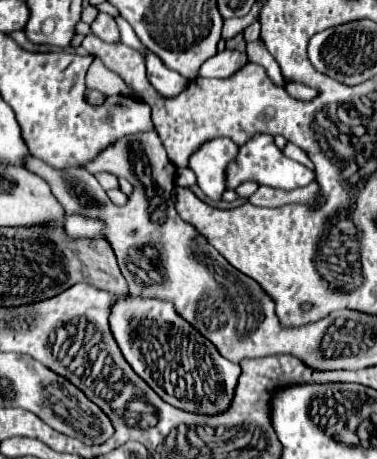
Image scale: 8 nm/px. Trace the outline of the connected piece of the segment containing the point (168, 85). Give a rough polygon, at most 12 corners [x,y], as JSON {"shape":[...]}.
{"shape":[[145,50],[147,78],[161,96],[173,98],[187,86],[169,70]]}

